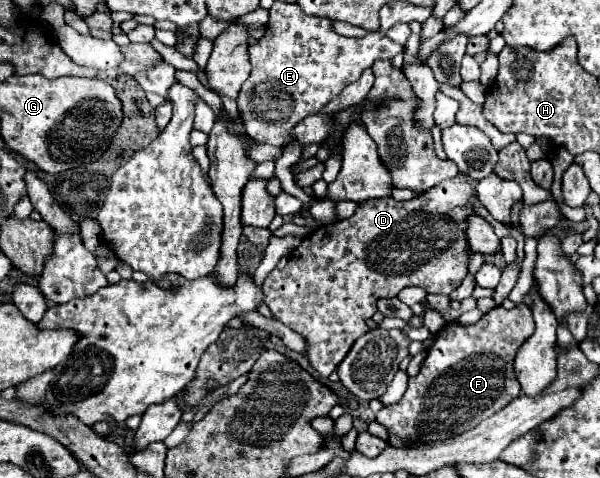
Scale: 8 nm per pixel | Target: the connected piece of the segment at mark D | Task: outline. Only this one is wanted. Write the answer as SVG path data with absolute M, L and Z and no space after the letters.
M459 174L407 202L397 202L393 198L367 200L359 204L351 218L319 226L311 232L311 238L307 234L289 254L287 266L283 270L275 268L265 278L261 286L265 294L263 302L269 306L275 320L283 322L305 338L305 356L323 378L331 376L355 340L371 330L367 322L377 312L377 300L393 298L407 286L419 286L427 294L451 294L463 282L469 258L465 218L467 212L473 212L469 204L473 194L475 188L465 182L463 174Z

